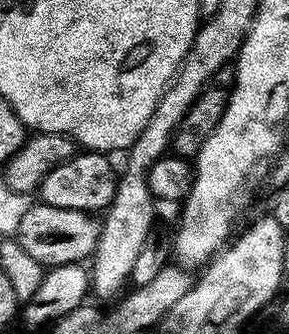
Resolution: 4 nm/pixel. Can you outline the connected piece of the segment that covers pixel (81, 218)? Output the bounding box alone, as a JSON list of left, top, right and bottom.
[16,200,101,268]

